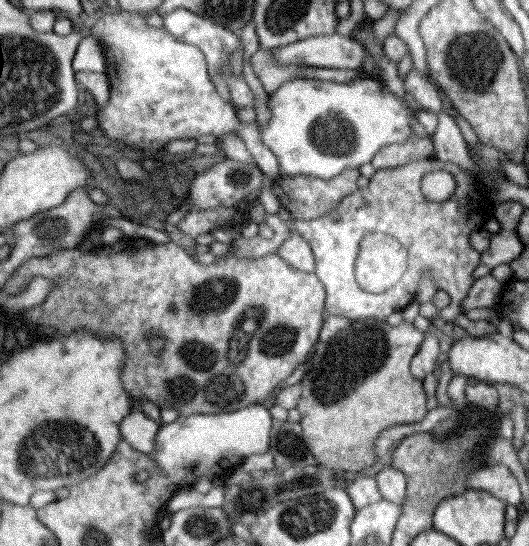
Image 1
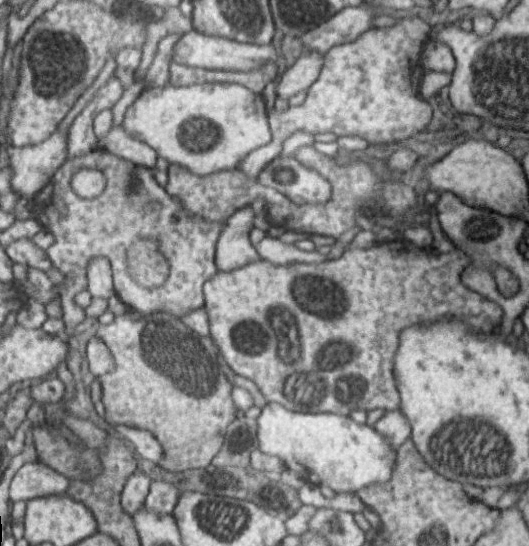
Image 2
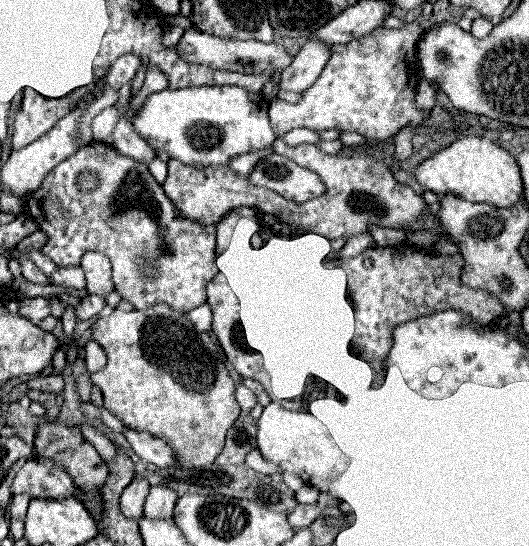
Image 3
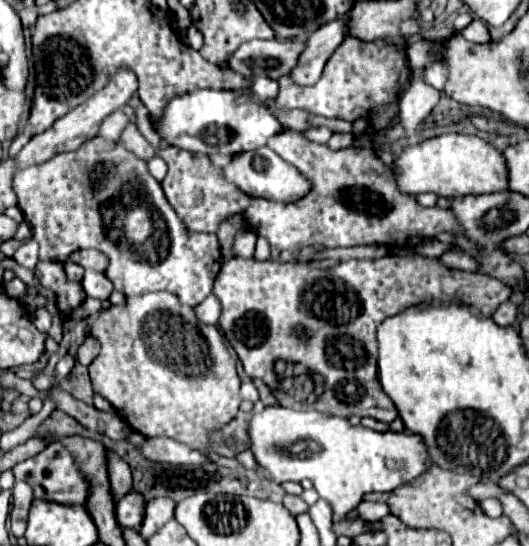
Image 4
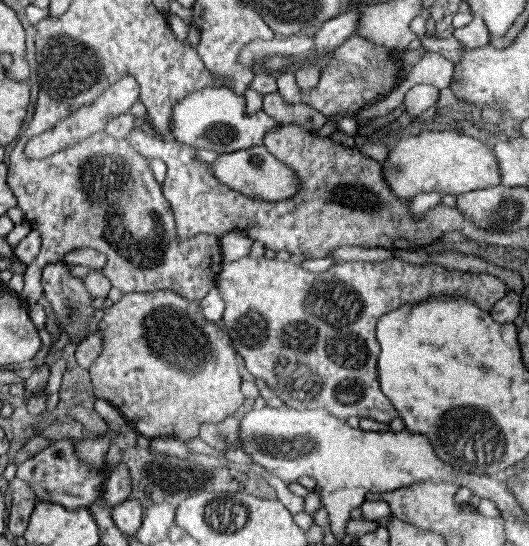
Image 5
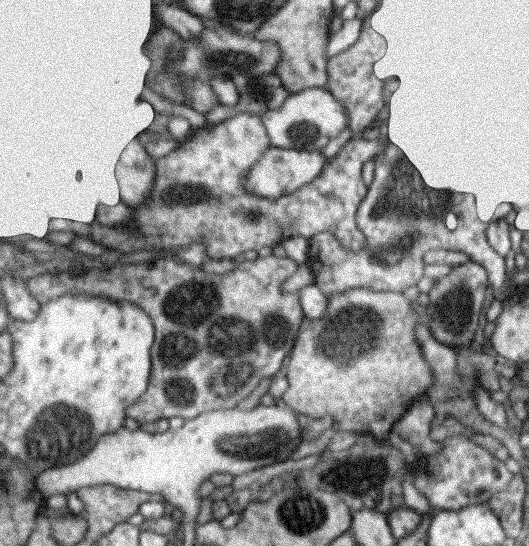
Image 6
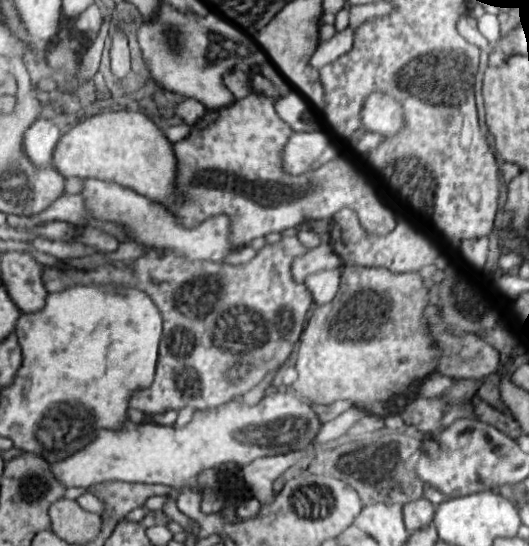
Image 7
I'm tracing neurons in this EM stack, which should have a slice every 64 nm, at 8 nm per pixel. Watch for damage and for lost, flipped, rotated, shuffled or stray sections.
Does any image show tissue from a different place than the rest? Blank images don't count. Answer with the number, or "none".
none

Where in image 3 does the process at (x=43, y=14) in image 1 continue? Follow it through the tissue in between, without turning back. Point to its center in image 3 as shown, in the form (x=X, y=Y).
(x=481, y=27)

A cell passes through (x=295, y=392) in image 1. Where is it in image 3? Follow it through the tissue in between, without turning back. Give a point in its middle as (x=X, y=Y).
(x=245, y=398)

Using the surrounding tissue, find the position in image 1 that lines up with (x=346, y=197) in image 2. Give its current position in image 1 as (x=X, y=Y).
(x=182, y=197)

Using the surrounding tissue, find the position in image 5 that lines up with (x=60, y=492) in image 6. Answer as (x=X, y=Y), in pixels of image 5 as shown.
(x=468, y=492)

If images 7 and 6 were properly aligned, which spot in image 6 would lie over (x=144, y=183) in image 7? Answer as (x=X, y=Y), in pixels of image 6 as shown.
(x=133, y=194)

